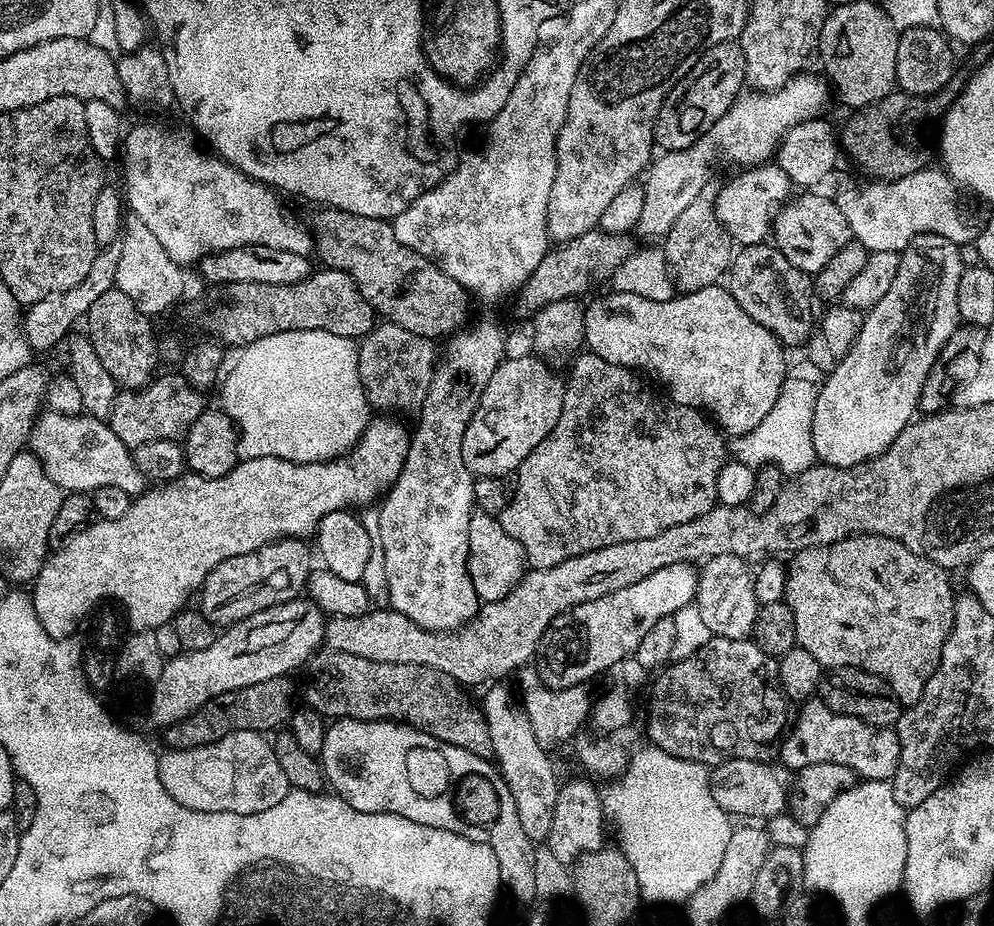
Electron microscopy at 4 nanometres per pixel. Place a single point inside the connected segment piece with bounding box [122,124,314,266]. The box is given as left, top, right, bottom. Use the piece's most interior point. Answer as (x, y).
(195, 203)

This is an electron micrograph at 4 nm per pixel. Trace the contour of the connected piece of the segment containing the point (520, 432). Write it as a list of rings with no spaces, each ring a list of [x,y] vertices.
[[[535,354],[506,358],[494,370],[494,378],[486,382],[466,434],[462,434],[462,462],[466,462],[473,477],[511,477],[534,446],[558,426],[566,384],[548,364],[547,359]]]

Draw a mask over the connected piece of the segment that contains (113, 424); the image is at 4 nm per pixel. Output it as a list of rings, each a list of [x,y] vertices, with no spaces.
[[[160,374],[154,382],[139,391],[117,391],[106,423],[130,450],[142,446],[142,442],[154,442],[158,438],[180,440],[205,412],[204,396],[201,389],[192,387],[182,375]]]

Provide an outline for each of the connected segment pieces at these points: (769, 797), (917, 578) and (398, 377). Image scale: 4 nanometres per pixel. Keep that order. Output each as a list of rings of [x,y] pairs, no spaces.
[[[721,759],[710,772],[710,783],[714,802],[729,817],[736,816],[776,816],[780,811],[787,809],[790,804],[790,793],[794,783],[794,772],[776,762]]]
[[[853,534],[847,536],[844,540],[827,544],[825,548],[805,548],[797,551],[797,553],[797,556],[792,560],[792,566],[790,564],[787,569],[787,580],[782,599],[793,611],[796,644],[810,650],[810,654],[814,654],[814,658],[818,658],[821,669],[849,668],[857,670],[857,668],[861,668],[862,671],[869,672],[870,675],[877,676],[880,680],[885,680],[888,683],[886,685],[887,691],[895,696],[901,705],[917,704],[922,698],[922,690],[926,690],[926,682],[930,678],[930,674],[934,674],[939,669],[942,646],[948,640],[954,622],[954,606],[956,605],[957,593],[952,592],[952,580],[948,577],[951,576],[949,569],[930,562],[925,556],[914,554],[914,550],[910,550],[902,542],[885,536]]]
[[[391,322],[377,323],[376,327],[358,344],[358,372],[364,387],[364,396],[368,399],[369,405],[380,414],[419,413],[424,407],[424,399],[430,390],[432,375],[436,372],[438,363],[438,348],[436,352],[436,347],[438,347],[437,341],[427,340],[424,336],[414,334],[402,326]]]

